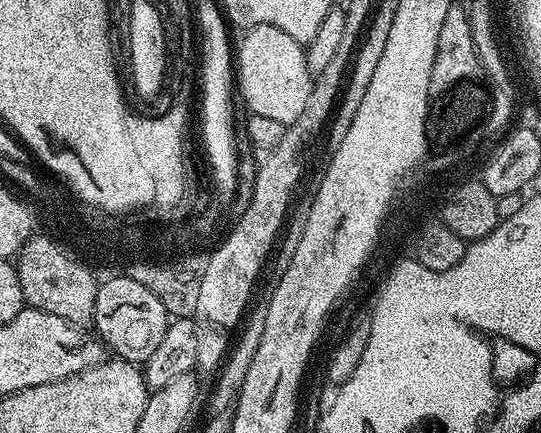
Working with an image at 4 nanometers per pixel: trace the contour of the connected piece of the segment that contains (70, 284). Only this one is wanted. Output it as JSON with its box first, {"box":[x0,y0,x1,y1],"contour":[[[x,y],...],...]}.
{"box":[17,240,92,325],"contour":[[[36,240],[27,247],[27,254],[24,254],[17,271],[27,306],[54,313],[54,317],[62,317],[73,325],[88,318],[88,312],[92,308],[92,279],[89,279],[87,271],[80,270],[75,263],[64,258],[57,246],[53,246],[51,242]]]}

